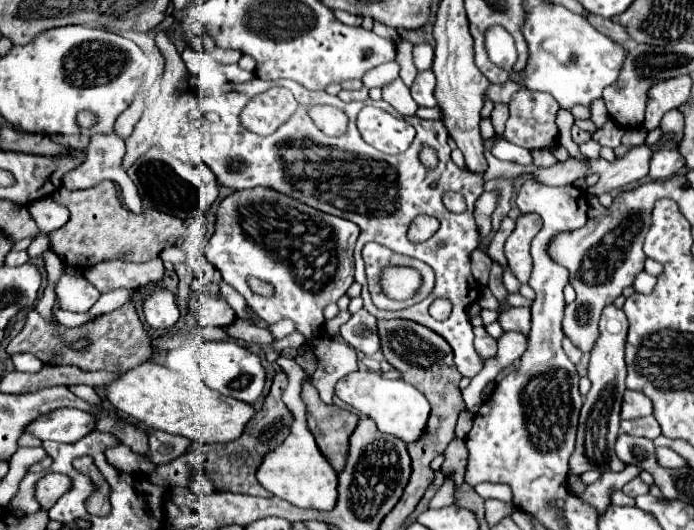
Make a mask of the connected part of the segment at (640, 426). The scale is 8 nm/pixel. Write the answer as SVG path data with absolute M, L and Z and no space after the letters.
M653 415L633 419L633 421L621 421L621 431L627 435L633 435L633 437L647 437L647 439L655 439L661 435L659 423L655 421Z

